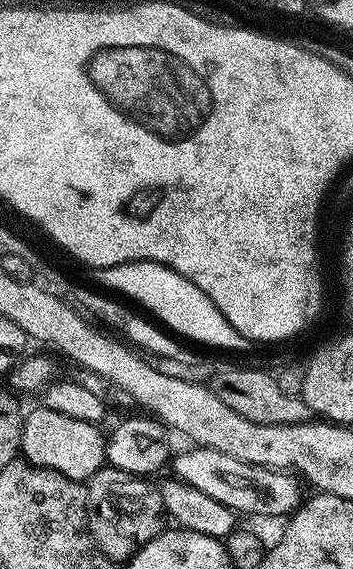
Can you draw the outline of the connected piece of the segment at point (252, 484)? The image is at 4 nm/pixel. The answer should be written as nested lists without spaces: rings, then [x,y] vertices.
[[[191,446],[188,449],[188,452],[183,452],[180,456],[178,453],[174,457],[174,475],[189,486],[197,486],[201,494],[209,494],[209,498],[217,498],[217,502],[229,506],[236,513],[286,517],[300,507],[299,484],[290,471],[241,462],[229,454],[221,454],[221,450],[216,448]]]

